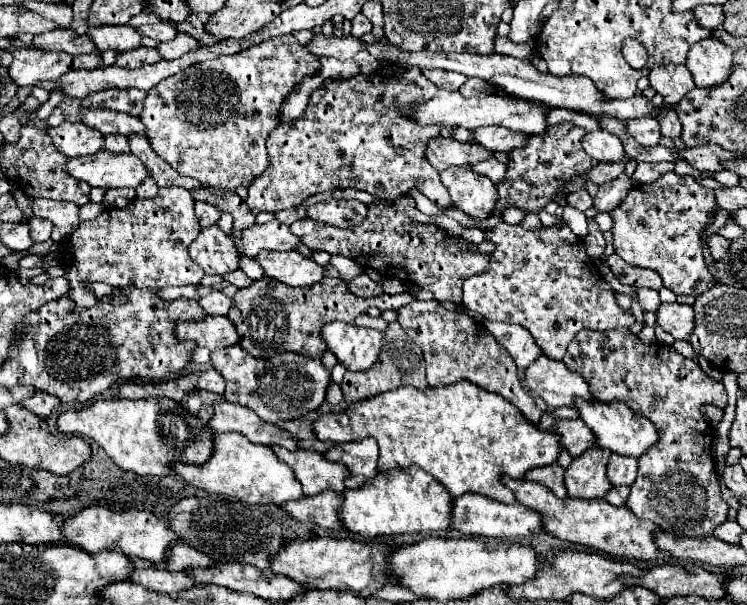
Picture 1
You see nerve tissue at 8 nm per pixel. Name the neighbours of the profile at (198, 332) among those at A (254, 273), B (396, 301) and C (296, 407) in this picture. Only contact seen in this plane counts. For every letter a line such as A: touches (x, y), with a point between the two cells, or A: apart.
A: apart
B: touches (235, 328)
C: touches (224, 347)

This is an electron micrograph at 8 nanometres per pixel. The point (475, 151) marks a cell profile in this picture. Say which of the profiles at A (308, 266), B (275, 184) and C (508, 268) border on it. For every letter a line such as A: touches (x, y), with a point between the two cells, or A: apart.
A: apart
B: touches (425, 153)
C: apart

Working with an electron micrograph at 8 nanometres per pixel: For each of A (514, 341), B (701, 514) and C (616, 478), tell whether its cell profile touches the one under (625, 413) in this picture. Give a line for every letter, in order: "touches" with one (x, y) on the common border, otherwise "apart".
A: apart
B: touches (640, 414)
C: touches (624, 455)

